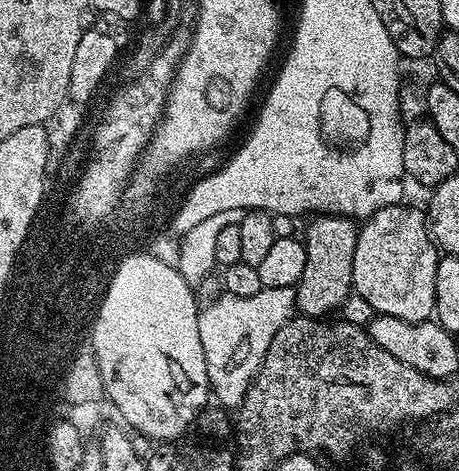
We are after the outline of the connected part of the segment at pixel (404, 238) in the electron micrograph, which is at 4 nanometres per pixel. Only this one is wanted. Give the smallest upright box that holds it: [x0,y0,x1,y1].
[353,203,439,321]

